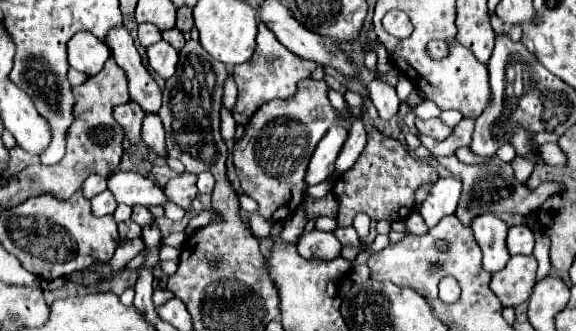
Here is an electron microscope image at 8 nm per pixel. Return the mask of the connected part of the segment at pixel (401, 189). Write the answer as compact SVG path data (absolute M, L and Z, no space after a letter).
M365 120L367 130L367 146L355 166L341 174L335 180L333 194L339 200L337 212L337 226L351 226L357 212L369 214L373 220L387 220L397 222L405 220L415 210L415 190L425 182L435 182L437 170L421 160L415 160L399 140L381 134L371 122Z

